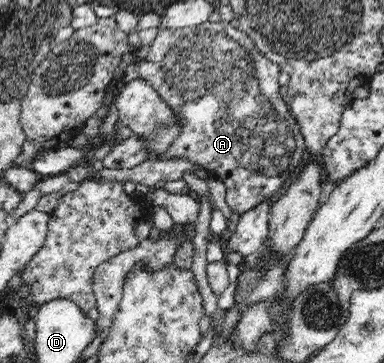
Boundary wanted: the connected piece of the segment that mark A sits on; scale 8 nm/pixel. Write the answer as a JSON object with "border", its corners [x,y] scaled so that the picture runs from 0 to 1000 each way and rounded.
{"border":[[[542,58],[508,74],[419,80],[391,118],[383,160],[359,179],[365,215],[419,262],[471,331],[471,369],[422,424],[424,441],[484,435],[542,468],[544,485],[583,501],[589,556],[622,590],[664,573],[727,529],[742,501],[758,501],[758,477],[776,452],[789,452],[797,399],[771,322],[727,264],[727,198],[734,196],[609,63]]]}

